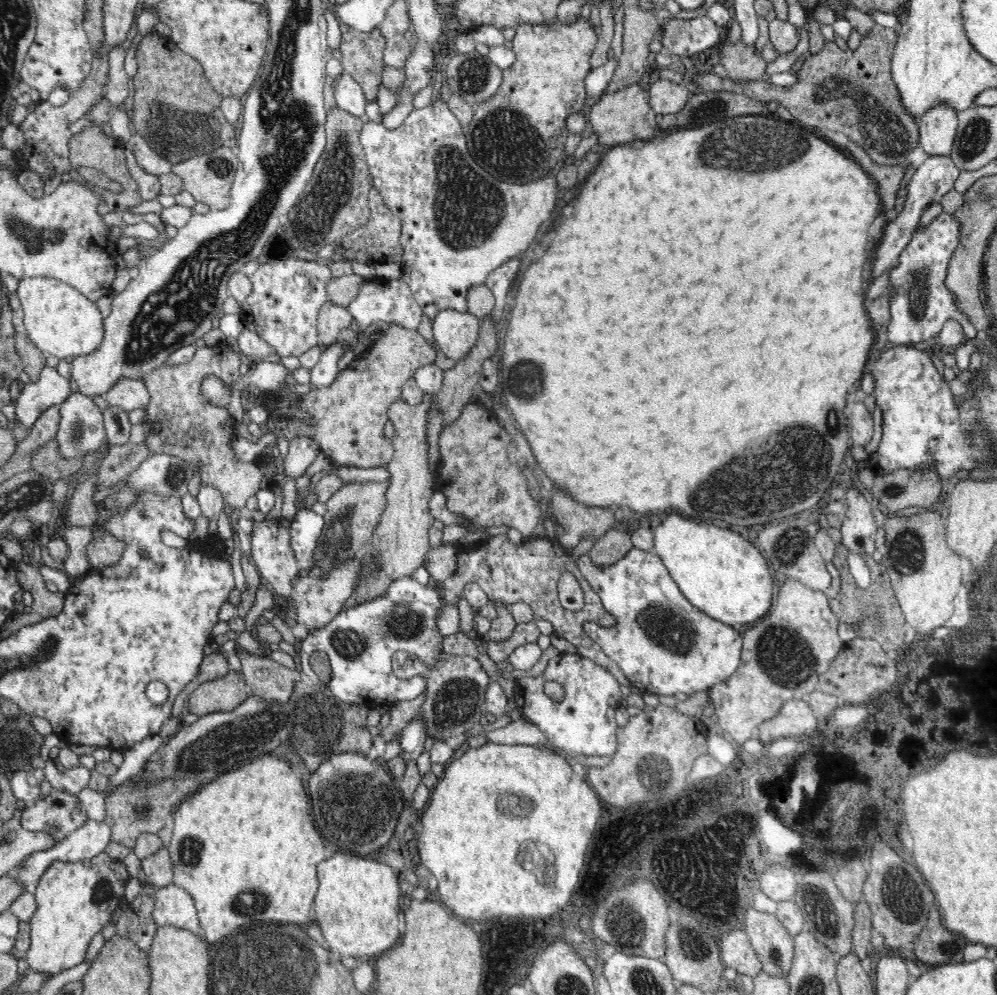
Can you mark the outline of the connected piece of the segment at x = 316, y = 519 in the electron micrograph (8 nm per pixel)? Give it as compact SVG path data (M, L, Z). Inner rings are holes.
M310 509L297 510L289 526L289 546L300 572L308 571L316 562L319 537L324 533L324 517Z

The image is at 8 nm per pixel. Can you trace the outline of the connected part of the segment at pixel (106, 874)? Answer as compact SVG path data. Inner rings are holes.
M105 850L83 861L63 858L51 861L34 892L37 909L29 920L28 968L51 978L61 970L84 962L93 936L123 900L124 887L130 878L126 864L119 859L113 860Z

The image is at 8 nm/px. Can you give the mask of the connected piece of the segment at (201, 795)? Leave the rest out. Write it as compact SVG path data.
M264 754L220 773L190 800L184 799L174 812L169 852L173 882L192 895L208 946L220 944L222 938L258 921L294 920L305 926L313 920L311 906L318 886L316 865L325 859L325 840L310 816L310 804L300 776L294 774L286 758L276 756Z

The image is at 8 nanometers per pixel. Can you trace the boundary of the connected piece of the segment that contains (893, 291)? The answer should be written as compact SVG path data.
M943 211L923 229L916 228L912 240L900 252L890 270L887 289L890 289L891 317L882 333L885 344L926 347L937 339L944 324L951 319L962 324L966 336L975 340L974 325L957 309L957 300L945 285L948 263L959 238L959 222L953 214Z

